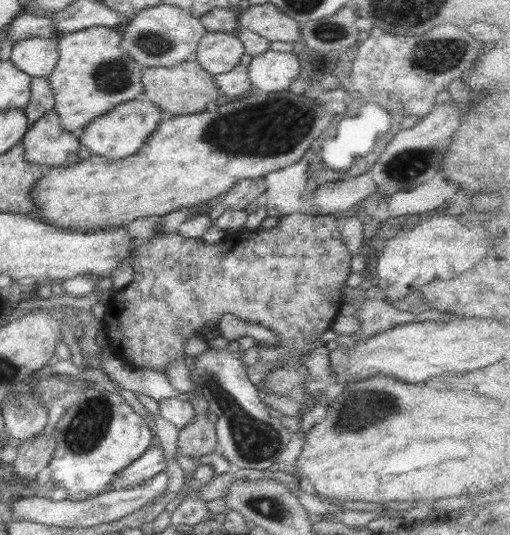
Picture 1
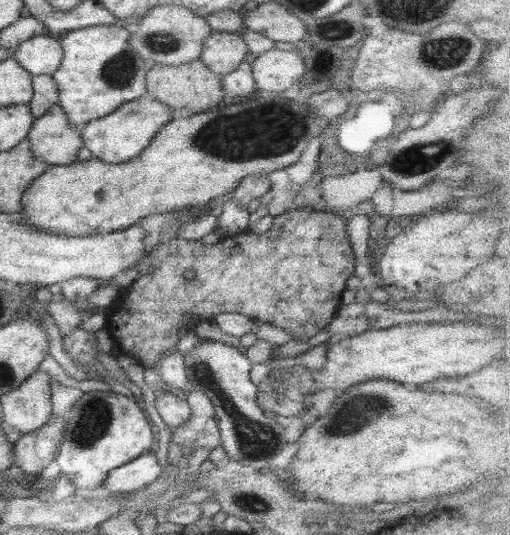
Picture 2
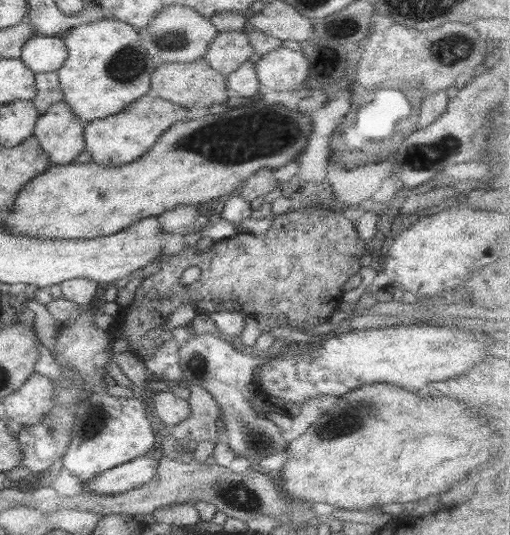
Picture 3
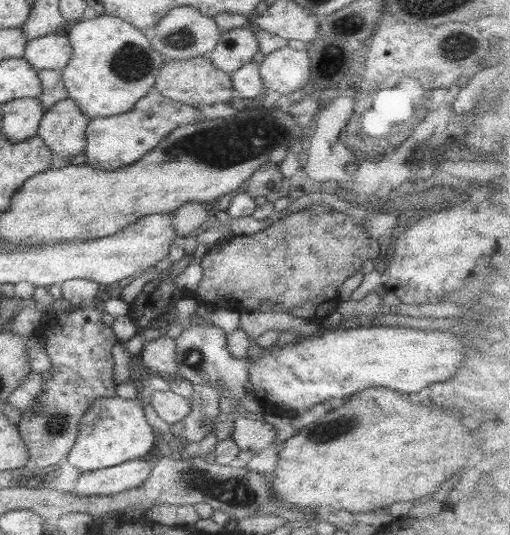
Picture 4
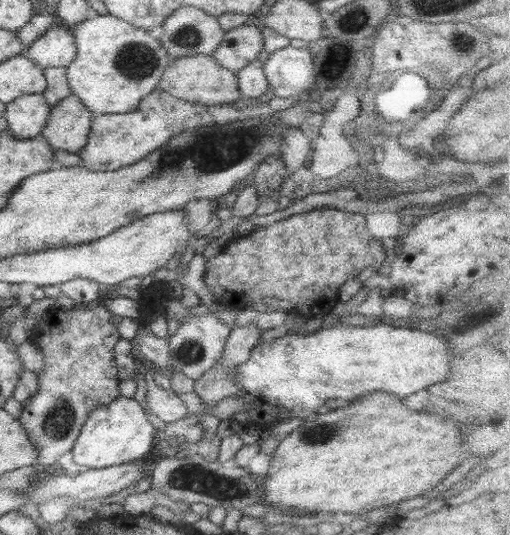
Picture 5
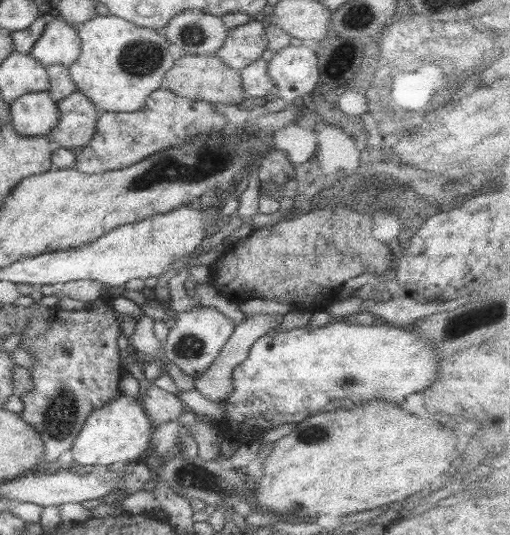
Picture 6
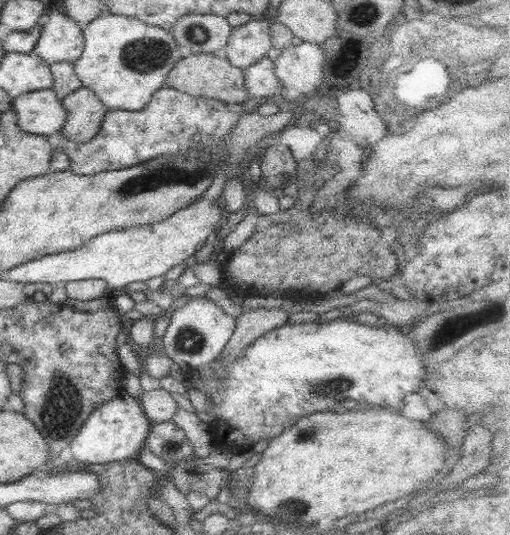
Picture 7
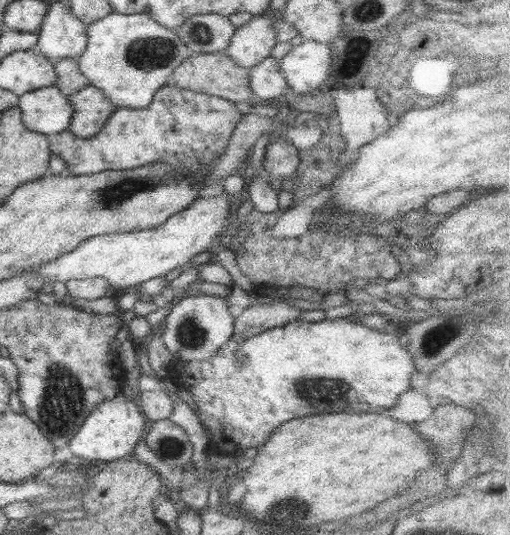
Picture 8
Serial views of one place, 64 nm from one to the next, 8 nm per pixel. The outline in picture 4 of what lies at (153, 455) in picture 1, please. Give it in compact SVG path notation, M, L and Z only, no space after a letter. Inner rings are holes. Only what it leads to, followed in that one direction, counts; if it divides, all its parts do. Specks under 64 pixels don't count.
M134 459L100 470L86 471L76 482L78 496L113 495L140 487L150 476L154 459Z

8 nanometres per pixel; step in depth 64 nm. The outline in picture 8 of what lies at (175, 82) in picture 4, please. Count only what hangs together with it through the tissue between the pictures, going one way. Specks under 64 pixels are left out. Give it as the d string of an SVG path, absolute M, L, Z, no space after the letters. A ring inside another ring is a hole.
M225 52L218 53L198 53L191 56L180 64L172 72L171 76L176 81L176 87L190 92L202 93L208 96L218 96L229 102L248 102L252 101L255 96L250 90L250 79L248 69L242 68L234 64L234 60L230 59Z

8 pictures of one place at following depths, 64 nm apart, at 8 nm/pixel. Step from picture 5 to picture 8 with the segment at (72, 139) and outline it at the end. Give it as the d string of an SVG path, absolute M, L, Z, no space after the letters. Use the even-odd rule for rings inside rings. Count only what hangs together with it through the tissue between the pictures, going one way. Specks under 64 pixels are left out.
M90 84L79 92L70 94L68 100L73 109L68 130L80 139L98 134L116 109L98 88Z

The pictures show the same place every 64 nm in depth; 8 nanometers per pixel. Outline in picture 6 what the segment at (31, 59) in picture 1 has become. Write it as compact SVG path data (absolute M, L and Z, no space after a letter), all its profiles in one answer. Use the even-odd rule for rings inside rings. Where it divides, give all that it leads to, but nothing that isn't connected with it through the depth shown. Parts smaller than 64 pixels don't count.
M52 13L42 36L32 46L28 56L38 60L42 67L62 64L70 67L80 57L80 40L73 26Z

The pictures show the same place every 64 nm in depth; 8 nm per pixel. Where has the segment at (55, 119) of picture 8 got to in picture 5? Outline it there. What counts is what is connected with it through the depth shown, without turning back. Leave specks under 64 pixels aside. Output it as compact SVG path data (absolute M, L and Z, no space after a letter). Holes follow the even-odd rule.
M42 93L20 96L5 106L8 129L16 138L34 138L46 126L50 118L50 108Z

